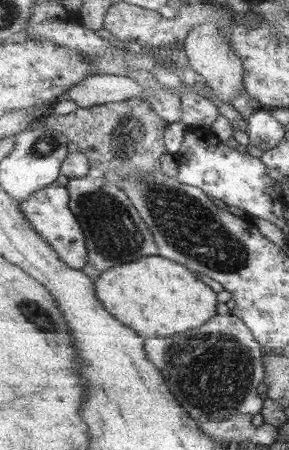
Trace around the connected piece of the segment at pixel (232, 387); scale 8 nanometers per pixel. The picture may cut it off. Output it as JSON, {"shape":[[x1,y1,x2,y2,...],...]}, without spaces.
{"shape":[[233,313,215,315,206,325,189,329,166,339,148,339,146,343,148,359,160,368,167,384,184,409,197,421,224,421,236,414,255,414,264,405,263,379,267,371,263,364,263,346,252,334,243,319]]}

